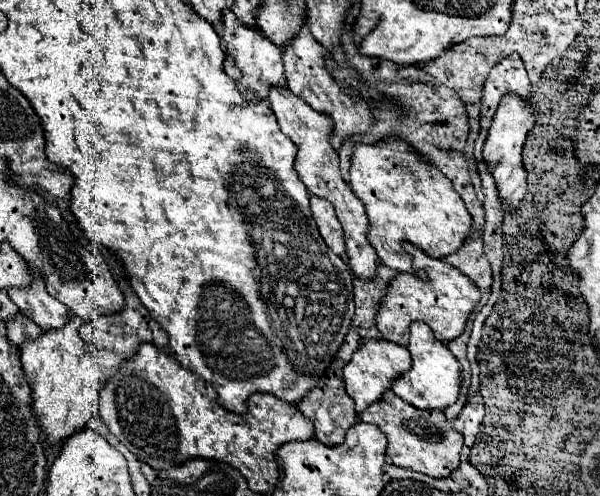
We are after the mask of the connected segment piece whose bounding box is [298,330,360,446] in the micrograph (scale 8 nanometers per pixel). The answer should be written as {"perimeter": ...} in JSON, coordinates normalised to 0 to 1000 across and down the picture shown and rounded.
{"perimeter":[[[583,665],[557,722],[557,730],[550,734],[550,742],[543,746],[543,754],[530,766],[530,774],[523,778],[523,786],[517,786],[500,810],[497,823],[503,827],[503,835],[510,835],[520,855],[523,855],[523,879],[543,895],[543,899],[557,899],[567,895],[573,887],[577,867],[593,851],[593,831],[590,831],[590,806],[577,794],[573,778],[570,778],[570,738],[587,722],[587,710],[597,702],[600,694],[600,677],[593,673],[593,665]]]}

